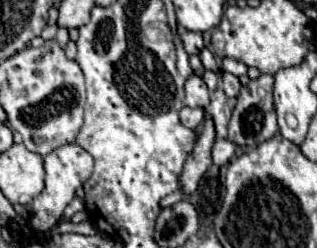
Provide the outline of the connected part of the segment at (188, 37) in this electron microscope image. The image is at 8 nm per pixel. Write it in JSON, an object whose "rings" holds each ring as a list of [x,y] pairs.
{"rings":[[[179,28],[179,36],[181,36],[181,42],[183,42],[187,54],[199,54],[199,50],[203,48],[201,34],[193,34],[191,30],[181,30]]]}

